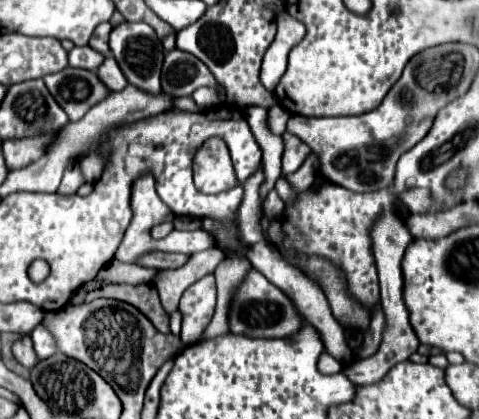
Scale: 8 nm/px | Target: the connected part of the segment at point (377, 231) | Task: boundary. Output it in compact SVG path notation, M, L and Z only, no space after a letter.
M387 210L383 214L377 216L375 224L371 226L371 244L373 244L373 256L375 256L375 264L377 264L377 274L379 274L379 286L381 286L381 304L385 310L385 318L387 318L387 328L383 332L383 342L379 346L379 350L363 360L355 360L353 366L349 366L345 372L349 376L349 380L355 386L369 386L379 382L395 364L409 360L409 356L413 352L417 352L419 348L419 338L409 322L409 310L405 306L403 300L403 270L401 270L401 260L405 254L407 244L411 242L411 234L403 222L403 218L397 214L397 210Z

